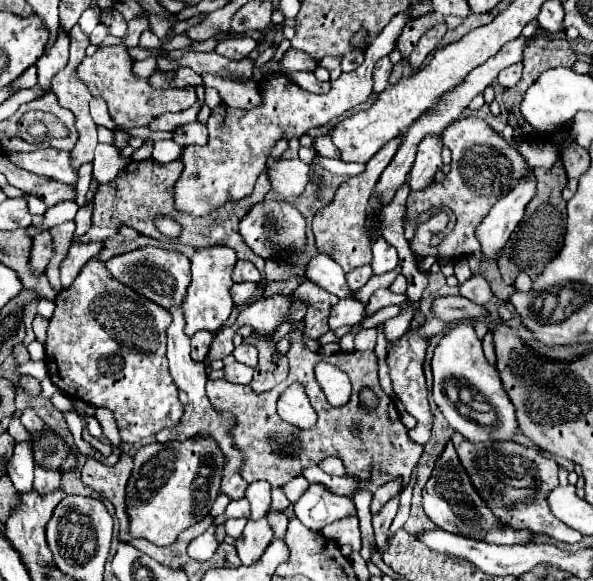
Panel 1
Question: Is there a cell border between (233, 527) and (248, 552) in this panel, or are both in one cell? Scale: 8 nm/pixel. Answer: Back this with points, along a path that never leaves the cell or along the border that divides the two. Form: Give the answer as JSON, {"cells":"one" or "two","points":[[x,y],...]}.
{"cells":"two","points":[[236,540],[237,538],[239,538],[239,536],[241,536],[241,534],[243,534],[243,530],[245,529],[245,526],[247,524],[247,518]]}

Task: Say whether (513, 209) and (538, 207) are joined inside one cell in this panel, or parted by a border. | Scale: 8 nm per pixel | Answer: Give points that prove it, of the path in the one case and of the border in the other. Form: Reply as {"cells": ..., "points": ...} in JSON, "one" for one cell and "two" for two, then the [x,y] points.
{"cells":"two","points":[[498,258],[505,244],[510,240],[513,230],[523,219],[527,204],[533,199],[533,196],[537,195],[537,177],[534,169]]}

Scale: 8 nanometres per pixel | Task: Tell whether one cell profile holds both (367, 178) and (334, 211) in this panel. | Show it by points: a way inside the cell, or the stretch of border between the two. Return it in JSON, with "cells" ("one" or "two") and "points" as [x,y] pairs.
{"cells":"one","points":[[359,196]]}

